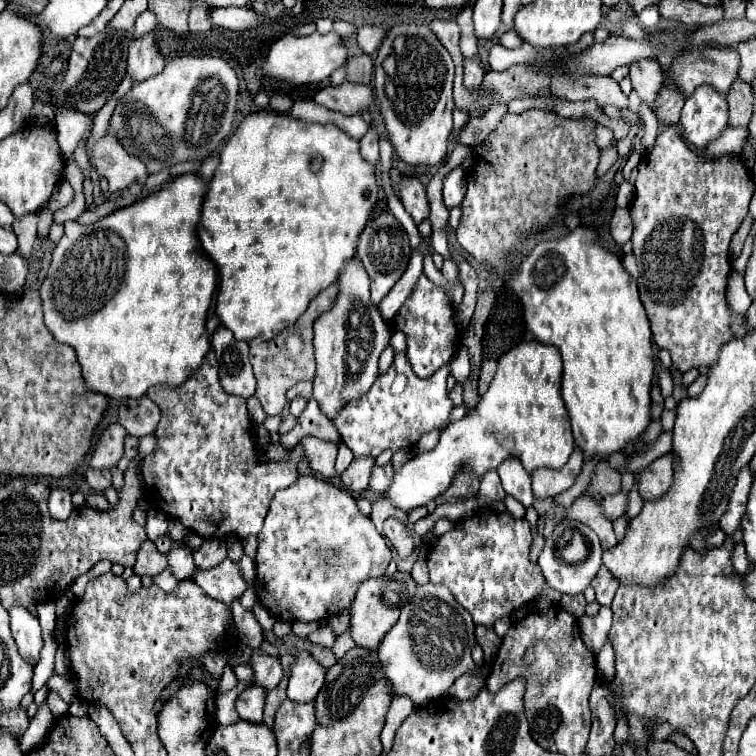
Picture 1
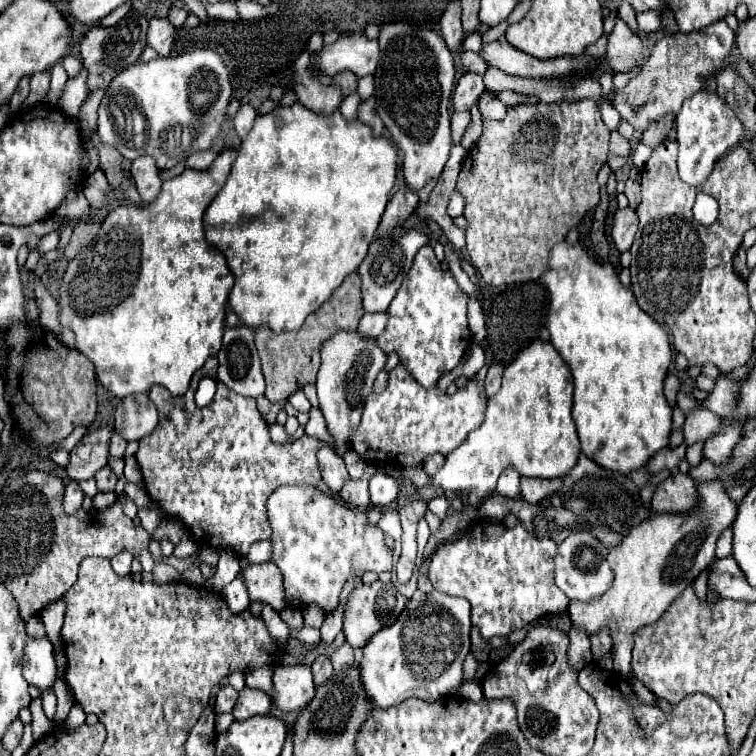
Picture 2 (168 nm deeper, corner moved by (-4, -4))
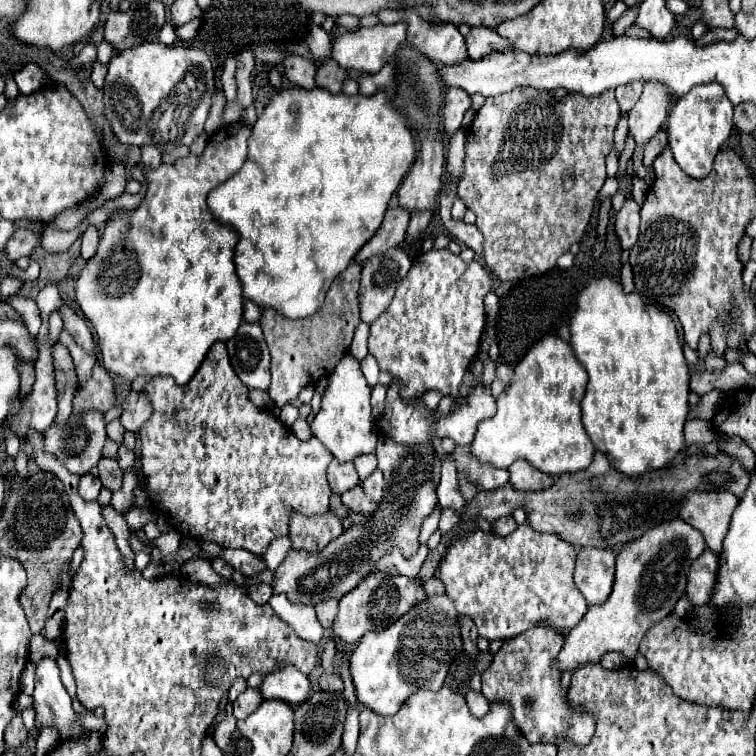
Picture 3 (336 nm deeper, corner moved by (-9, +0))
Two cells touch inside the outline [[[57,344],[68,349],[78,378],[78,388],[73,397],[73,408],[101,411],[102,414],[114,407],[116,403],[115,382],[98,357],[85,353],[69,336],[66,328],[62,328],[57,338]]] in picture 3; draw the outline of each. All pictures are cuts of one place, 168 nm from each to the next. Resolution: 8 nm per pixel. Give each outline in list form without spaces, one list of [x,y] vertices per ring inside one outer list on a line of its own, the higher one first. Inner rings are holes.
[[[62,328],[57,338],[57,344],[64,346],[68,349],[69,354],[72,357],[72,363],[76,370],[78,378],[78,387],[85,386],[89,377],[92,376],[93,367],[98,363],[98,357],[92,356],[92,354],[85,353],[84,349],[81,349],[73,340],[73,337],[69,336],[66,328]]]
[[[101,363],[93,367],[92,376],[85,386],[78,387],[73,397],[73,408],[77,412],[82,410],[101,411],[102,414],[114,407],[116,403],[115,382]]]

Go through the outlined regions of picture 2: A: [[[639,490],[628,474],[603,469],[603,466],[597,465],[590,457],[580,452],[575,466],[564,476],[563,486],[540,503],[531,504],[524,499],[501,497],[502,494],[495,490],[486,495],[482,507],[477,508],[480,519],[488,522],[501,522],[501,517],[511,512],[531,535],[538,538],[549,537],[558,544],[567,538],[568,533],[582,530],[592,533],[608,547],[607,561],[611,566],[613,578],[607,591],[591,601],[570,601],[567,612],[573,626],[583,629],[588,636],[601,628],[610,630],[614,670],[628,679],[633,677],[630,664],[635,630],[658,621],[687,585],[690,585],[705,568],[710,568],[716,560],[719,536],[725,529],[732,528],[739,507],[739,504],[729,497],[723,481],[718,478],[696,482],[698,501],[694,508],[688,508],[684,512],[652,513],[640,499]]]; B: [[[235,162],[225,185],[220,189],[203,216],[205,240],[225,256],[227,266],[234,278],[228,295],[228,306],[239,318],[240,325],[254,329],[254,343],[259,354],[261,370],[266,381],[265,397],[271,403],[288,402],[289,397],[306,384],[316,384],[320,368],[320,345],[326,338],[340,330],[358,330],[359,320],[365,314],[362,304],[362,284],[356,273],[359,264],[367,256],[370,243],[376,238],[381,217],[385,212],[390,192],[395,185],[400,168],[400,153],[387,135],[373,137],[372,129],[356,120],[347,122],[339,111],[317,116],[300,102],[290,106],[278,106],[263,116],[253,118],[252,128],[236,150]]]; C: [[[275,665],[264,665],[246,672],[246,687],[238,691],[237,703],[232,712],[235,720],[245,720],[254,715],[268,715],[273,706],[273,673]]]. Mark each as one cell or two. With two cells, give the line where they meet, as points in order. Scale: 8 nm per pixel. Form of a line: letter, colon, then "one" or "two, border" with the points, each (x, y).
A: two, border (652, 515), (636, 524), (617, 544), (611, 545), (608, 548)
B: two, border (355, 272), (352, 272), (296, 329), (272, 332), (265, 325), (262, 325), (254, 330)
C: two, border (246, 686), (258, 688), (270, 695)

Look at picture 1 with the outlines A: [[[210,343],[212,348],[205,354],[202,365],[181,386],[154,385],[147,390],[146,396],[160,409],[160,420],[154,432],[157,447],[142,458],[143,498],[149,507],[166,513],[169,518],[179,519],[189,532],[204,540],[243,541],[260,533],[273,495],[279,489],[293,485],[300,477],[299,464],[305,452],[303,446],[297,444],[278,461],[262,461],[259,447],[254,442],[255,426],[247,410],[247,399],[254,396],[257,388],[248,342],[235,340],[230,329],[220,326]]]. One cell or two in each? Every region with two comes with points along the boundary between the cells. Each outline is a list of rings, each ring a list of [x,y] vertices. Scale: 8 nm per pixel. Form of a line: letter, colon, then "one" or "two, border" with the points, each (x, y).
A: two, border (211, 348), (216, 358), (218, 379), (222, 388), (226, 392), (242, 396), (246, 400)

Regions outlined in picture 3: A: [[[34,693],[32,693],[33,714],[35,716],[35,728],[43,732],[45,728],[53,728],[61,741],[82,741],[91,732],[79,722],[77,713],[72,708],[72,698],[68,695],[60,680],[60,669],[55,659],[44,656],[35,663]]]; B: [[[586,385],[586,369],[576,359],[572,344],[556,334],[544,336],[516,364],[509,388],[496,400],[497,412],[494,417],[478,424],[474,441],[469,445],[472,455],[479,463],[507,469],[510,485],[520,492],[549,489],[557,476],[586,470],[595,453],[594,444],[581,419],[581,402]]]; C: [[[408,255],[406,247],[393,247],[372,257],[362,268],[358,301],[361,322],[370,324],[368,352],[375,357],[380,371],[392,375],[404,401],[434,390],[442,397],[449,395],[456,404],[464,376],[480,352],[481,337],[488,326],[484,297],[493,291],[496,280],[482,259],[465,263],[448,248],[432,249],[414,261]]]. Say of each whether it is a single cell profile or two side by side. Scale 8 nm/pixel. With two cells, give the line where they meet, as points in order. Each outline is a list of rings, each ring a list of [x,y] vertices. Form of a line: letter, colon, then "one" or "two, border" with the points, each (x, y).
A: one
B: two, border (507, 469), (518, 458), (524, 458), (539, 470), (555, 477)
C: two, border (413, 261), (406, 275), (398, 284), (387, 307), (370, 324)

